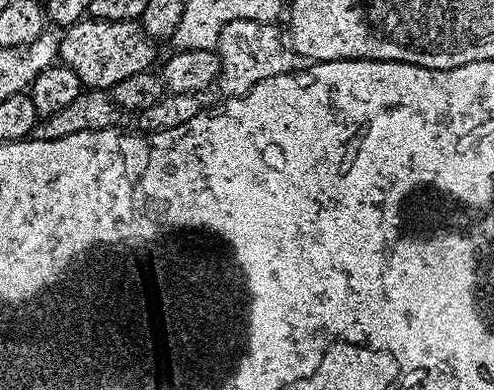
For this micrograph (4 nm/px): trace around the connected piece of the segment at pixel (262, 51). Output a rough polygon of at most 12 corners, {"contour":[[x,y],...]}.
{"contour":[[234,21],[217,46],[224,98],[296,68],[278,24]]}

